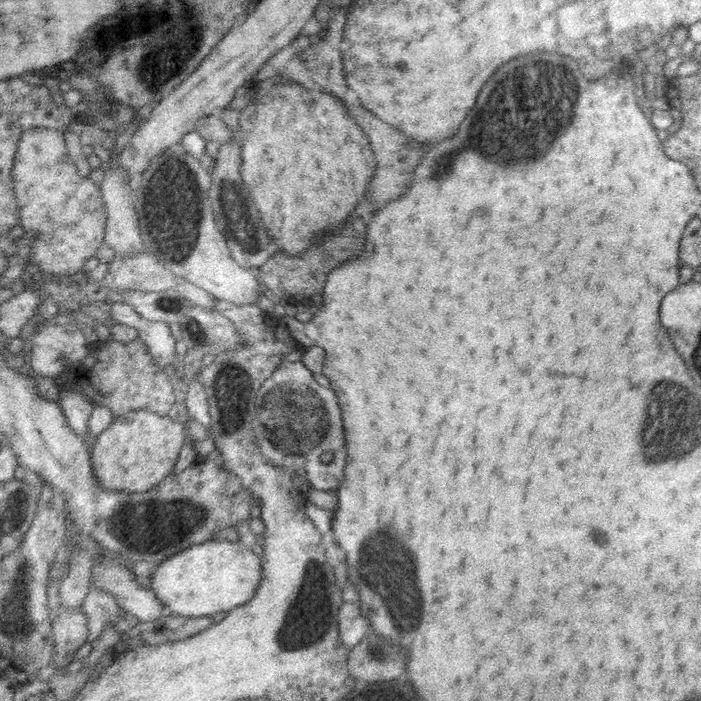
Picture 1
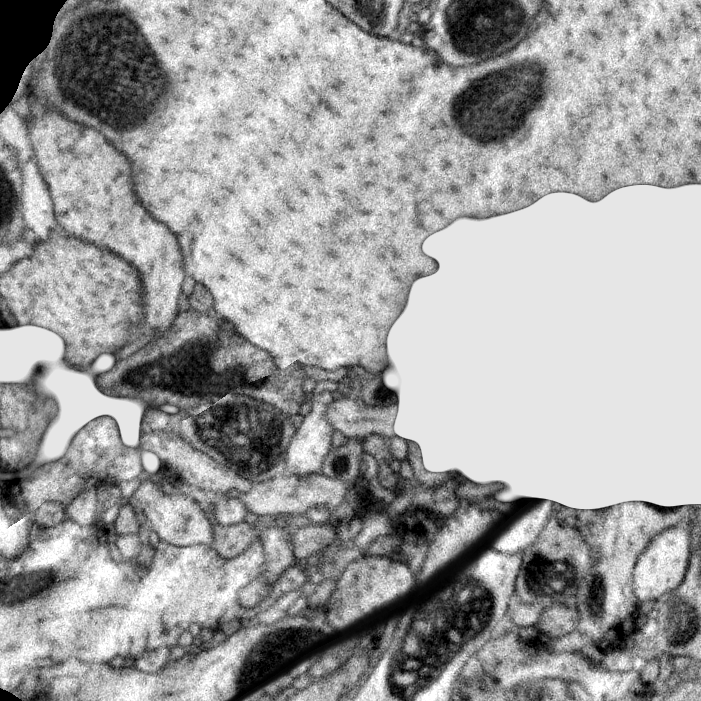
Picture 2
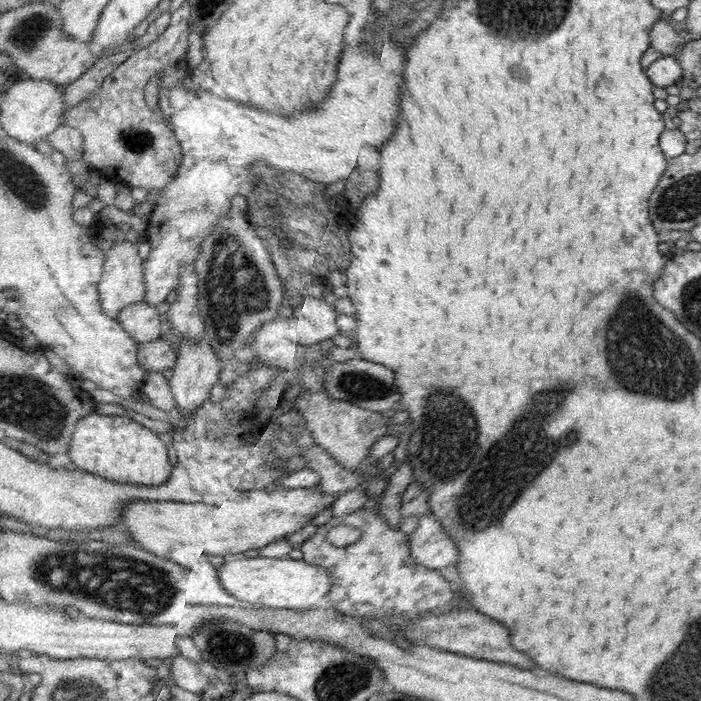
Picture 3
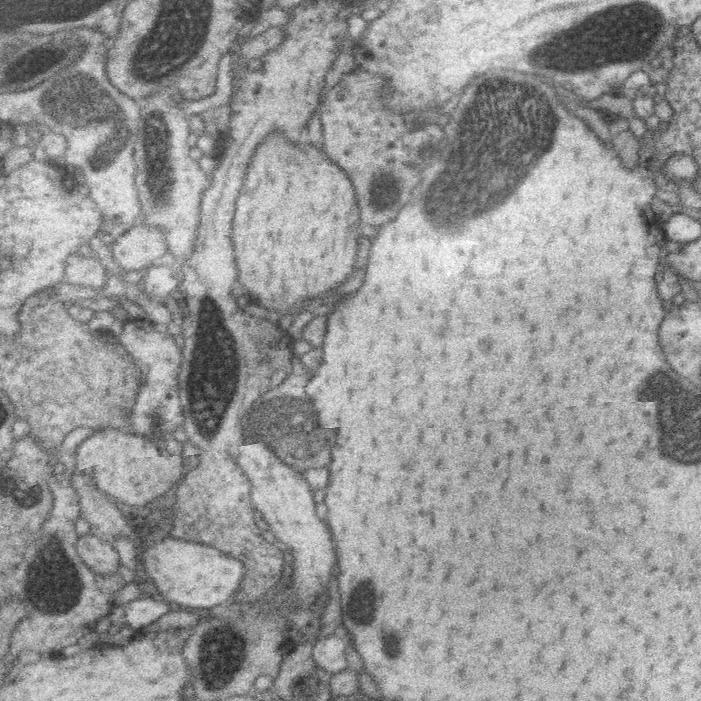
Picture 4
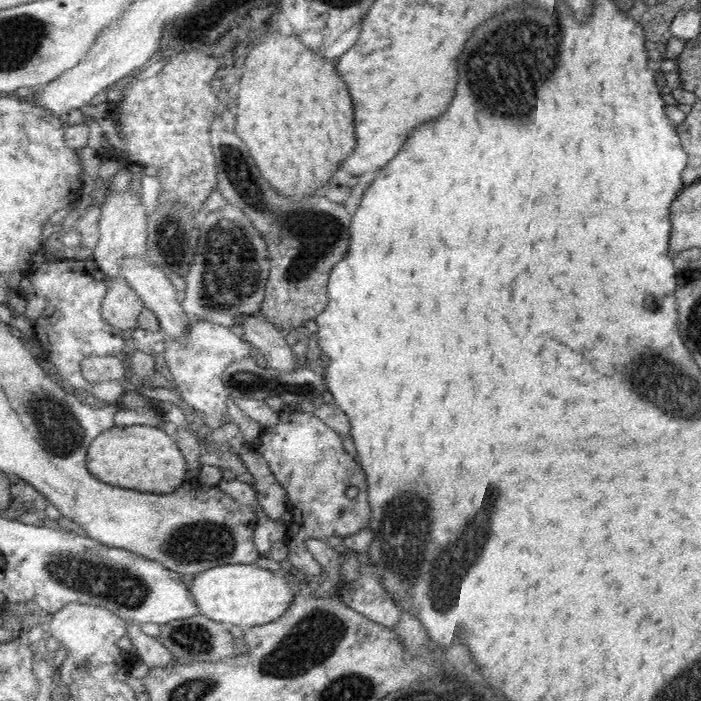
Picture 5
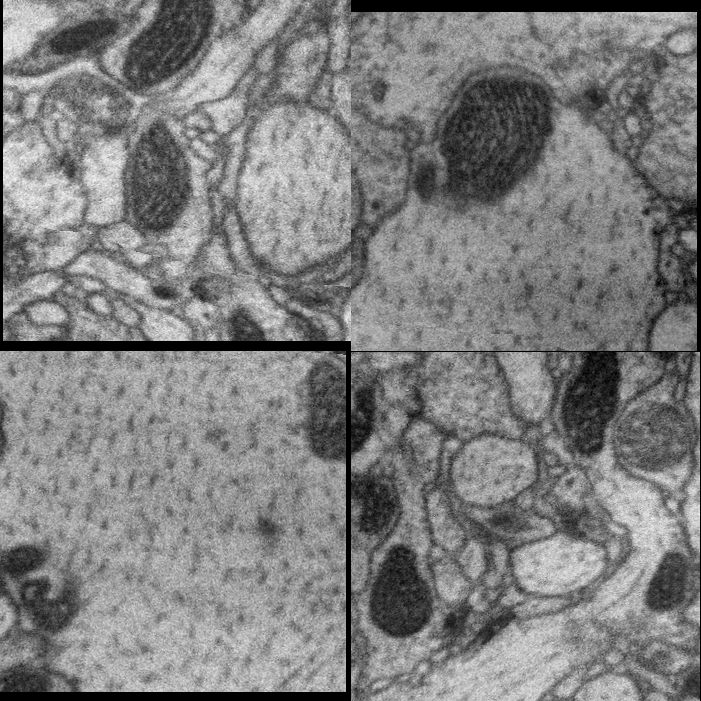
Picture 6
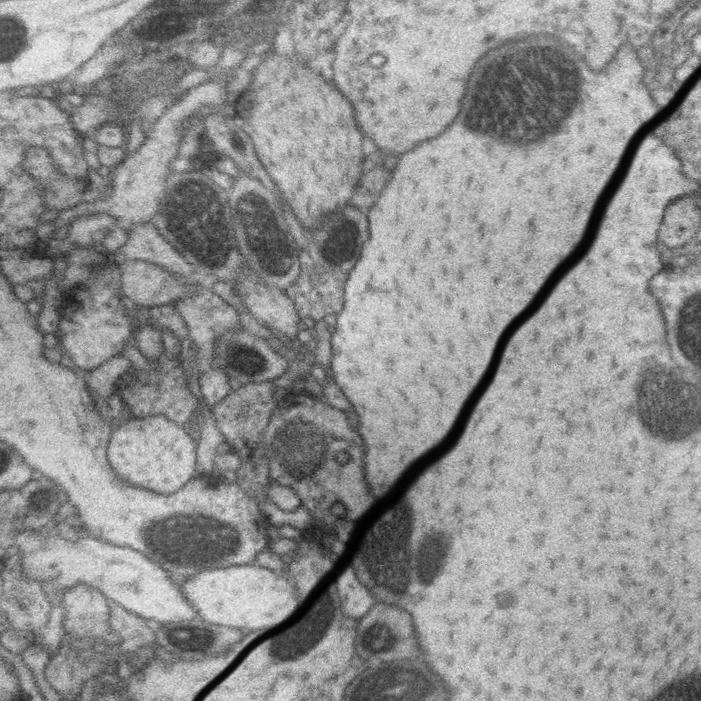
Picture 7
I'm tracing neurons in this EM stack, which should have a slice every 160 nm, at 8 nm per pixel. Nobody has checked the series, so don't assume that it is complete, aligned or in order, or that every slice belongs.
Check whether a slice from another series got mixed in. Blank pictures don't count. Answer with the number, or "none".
none

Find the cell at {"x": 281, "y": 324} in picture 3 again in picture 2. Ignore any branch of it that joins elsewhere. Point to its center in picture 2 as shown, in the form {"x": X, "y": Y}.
{"x": 308, "y": 451}

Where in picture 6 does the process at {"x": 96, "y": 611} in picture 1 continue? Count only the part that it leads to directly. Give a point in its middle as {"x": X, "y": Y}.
{"x": 473, "y": 557}

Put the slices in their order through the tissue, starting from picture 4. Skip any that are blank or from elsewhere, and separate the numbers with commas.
4, 6, 1, 7, 5, 2, 3

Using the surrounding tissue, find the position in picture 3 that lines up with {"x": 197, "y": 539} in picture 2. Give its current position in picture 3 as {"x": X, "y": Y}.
{"x": 111, "y": 285}

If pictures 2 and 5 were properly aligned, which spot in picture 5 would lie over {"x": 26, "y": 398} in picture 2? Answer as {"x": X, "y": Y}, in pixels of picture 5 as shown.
{"x": 185, "y": 84}

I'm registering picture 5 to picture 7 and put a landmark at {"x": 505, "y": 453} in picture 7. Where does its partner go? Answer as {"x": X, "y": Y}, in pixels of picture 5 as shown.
{"x": 516, "y": 451}

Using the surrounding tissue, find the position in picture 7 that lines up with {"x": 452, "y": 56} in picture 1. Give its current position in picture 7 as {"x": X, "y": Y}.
{"x": 438, "y": 56}

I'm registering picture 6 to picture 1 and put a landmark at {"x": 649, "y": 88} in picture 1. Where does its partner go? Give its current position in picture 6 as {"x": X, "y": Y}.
{"x": 618, "y": 100}

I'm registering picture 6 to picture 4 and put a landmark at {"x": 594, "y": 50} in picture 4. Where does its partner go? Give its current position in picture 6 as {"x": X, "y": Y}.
{"x": 581, "y": 64}

